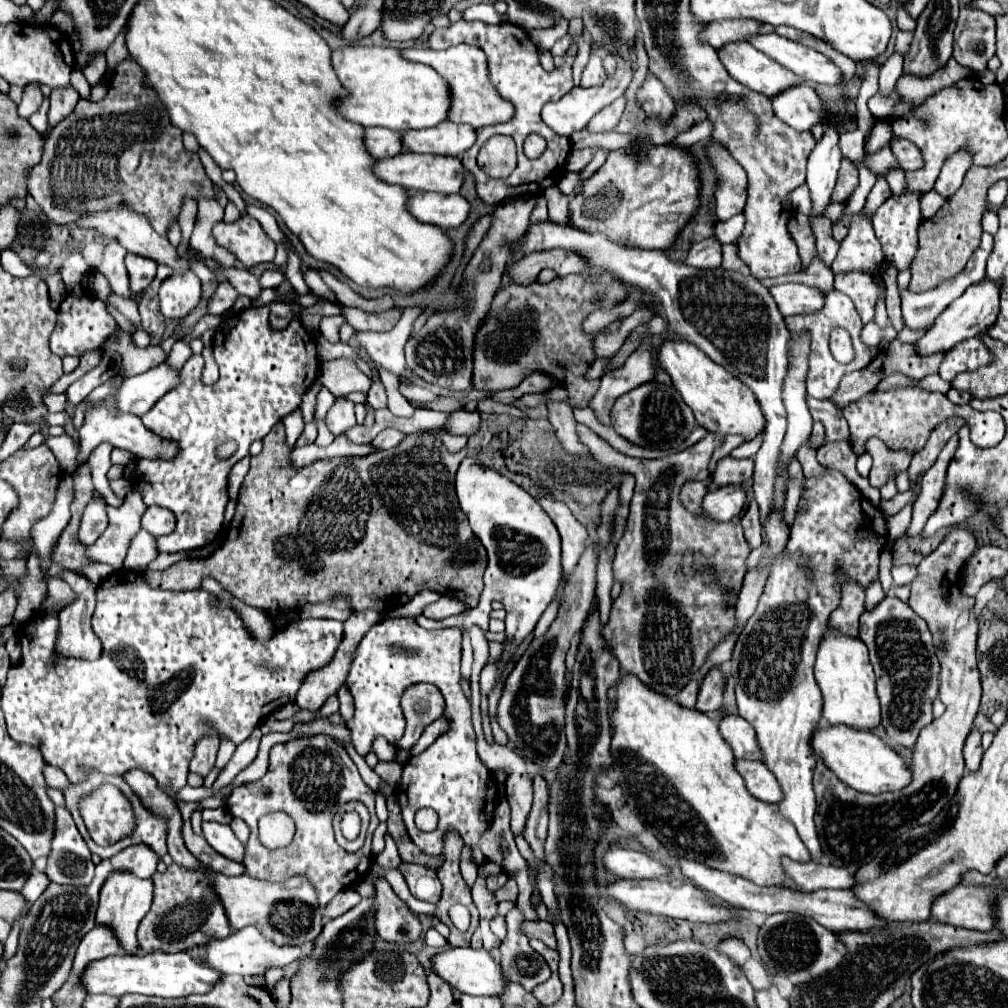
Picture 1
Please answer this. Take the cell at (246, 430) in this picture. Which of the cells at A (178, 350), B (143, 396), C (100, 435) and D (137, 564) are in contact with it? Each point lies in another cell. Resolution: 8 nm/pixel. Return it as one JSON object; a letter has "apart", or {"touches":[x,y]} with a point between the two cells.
{"A":{"touches":[184,362]},"B":{"touches":[163,395]},"C":{"touches":[162,437]},"D":{"touches":[157,545]}}

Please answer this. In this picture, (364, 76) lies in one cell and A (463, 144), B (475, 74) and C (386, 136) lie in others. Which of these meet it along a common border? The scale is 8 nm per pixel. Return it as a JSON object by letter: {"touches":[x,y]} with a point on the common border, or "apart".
{"A":{"touches":[423,127]},"B":{"touches":[438,75]},"C":{"touches":[384,127]}}

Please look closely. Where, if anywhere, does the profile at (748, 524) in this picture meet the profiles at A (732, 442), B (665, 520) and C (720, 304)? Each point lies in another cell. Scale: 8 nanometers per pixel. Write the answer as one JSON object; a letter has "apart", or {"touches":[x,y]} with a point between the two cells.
{"A":"apart","B":{"touches":[744,534]},"C":{"touches":[759,512]}}

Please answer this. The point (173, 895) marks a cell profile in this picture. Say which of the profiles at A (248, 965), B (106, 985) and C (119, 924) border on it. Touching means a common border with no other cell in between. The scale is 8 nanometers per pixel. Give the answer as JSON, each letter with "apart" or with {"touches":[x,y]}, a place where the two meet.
{"A":{"touches":[209,940]},"B":{"touches":[163,951]},"C":{"touches":[146,914]}}

